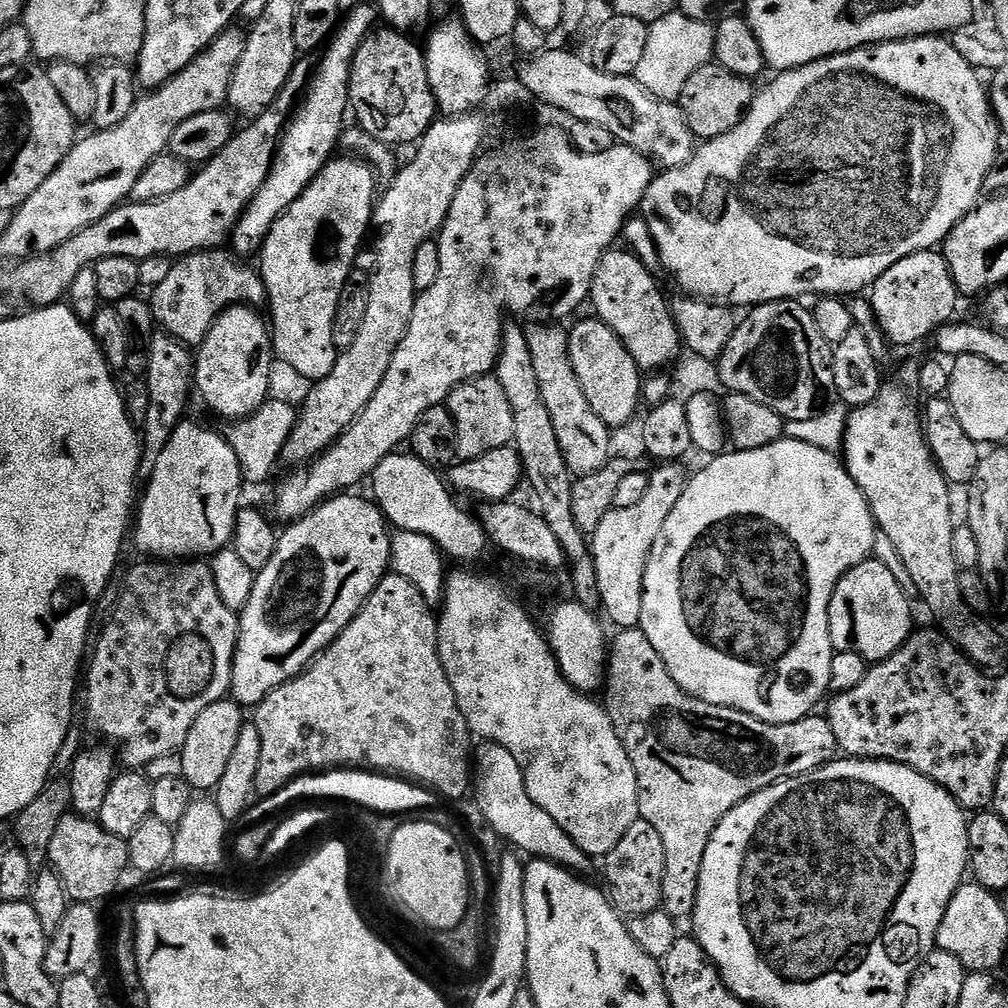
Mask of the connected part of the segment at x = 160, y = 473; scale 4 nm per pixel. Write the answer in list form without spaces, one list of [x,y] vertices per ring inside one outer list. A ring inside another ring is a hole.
[[[182,420],[171,434],[138,504],[132,539],[146,555],[143,557],[152,560],[176,562],[213,556],[235,535],[244,487],[237,454],[221,433],[190,420]]]

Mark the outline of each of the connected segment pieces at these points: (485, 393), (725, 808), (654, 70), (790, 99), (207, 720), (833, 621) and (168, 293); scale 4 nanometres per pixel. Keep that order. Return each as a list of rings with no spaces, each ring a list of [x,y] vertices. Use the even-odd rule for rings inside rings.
[[[495,375],[475,376],[465,384],[459,384],[448,395],[446,407],[454,418],[456,427],[456,454],[460,460],[478,458],[490,450],[506,448],[512,444],[514,414],[510,414],[510,401]]]
[[[621,628],[615,633],[617,636],[610,640],[610,647],[607,649],[607,663],[606,663],[606,687],[603,689],[604,697],[602,697],[603,703],[608,709],[608,717],[610,722],[614,726],[614,730],[618,734],[618,738],[622,742],[622,746],[626,750],[626,754],[630,758],[630,762],[634,766],[634,774],[638,778],[638,806],[640,807],[640,819],[650,822],[654,826],[654,830],[658,830],[658,835],[662,838],[662,846],[666,850],[666,874],[662,874],[662,898],[660,899],[660,908],[668,916],[671,916],[673,920],[677,922],[687,921],[692,915],[692,910],[696,905],[696,894],[698,892],[698,878],[700,877],[700,871],[702,870],[702,858],[706,854],[706,846],[710,842],[710,838],[714,834],[714,830],[722,822],[722,818],[726,814],[730,814],[730,810],[734,810],[734,806],[741,804],[746,798],[750,798],[755,792],[761,792],[764,788],[769,788],[770,785],[778,783],[780,780],[788,780],[792,776],[801,776],[803,772],[813,772],[814,769],[820,768],[824,764],[831,764],[833,760],[837,759],[838,749],[836,746],[836,739],[834,738],[834,730],[830,730],[827,719],[823,715],[813,714],[811,716],[805,716],[803,720],[794,722],[793,724],[767,724],[762,722],[758,718],[754,718],[750,714],[745,712],[739,712],[737,708],[727,708],[726,706],[714,706],[710,702],[702,702],[698,698],[688,695],[678,686],[678,682],[674,682],[674,678],[670,674],[670,670],[666,670],[666,666],[662,662],[662,658],[658,658],[658,650],[654,650],[654,646],[650,646],[650,638],[646,638],[646,634],[642,629],[638,628]]]
[[[674,10],[649,23],[646,51],[638,61],[636,81],[650,94],[654,94],[654,98],[679,101],[686,82],[690,82],[690,77],[694,75],[694,70],[713,63],[715,50],[714,28],[707,19],[686,18],[685,14]]]
[[[943,35],[938,36],[915,36],[909,40],[891,40],[885,44],[869,44],[866,48],[858,50],[850,50],[846,54],[838,54],[831,56],[825,60],[815,60],[801,68],[791,68],[788,72],[779,73],[773,84],[768,84],[764,89],[755,93],[752,105],[748,108],[748,113],[738,122],[738,126],[734,126],[734,130],[730,130],[726,134],[722,134],[713,140],[705,140],[693,151],[690,162],[686,162],[681,168],[669,168],[661,171],[659,175],[653,179],[652,184],[646,190],[646,194],[642,198],[638,212],[643,216],[645,222],[652,230],[652,238],[656,243],[656,249],[660,255],[660,262],[663,271],[668,271],[672,275],[672,280],[681,288],[681,293],[687,294],[692,298],[699,298],[709,302],[719,302],[724,306],[731,306],[733,309],[743,310],[751,309],[758,304],[769,304],[775,300],[795,300],[799,301],[800,296],[812,296],[823,298],[826,296],[834,296],[837,298],[848,298],[853,294],[860,294],[863,290],[871,289],[882,273],[890,270],[890,266],[894,266],[894,262],[898,262],[902,258],[906,258],[915,252],[927,252],[935,249],[937,246],[943,245],[944,239],[950,234],[950,230],[954,230],[954,226],[958,226],[958,222],[962,222],[962,218],[968,213],[980,199],[980,191],[986,182],[986,178],[990,174],[990,170],[996,164],[996,158],[1002,151],[1000,139],[1002,133],[1000,125],[996,123],[996,113],[992,110],[992,102],[990,99],[989,89],[980,81],[981,73],[972,67],[970,62],[966,62],[966,58],[962,58],[962,54],[958,54],[958,50],[952,44],[951,39],[945,38]]]
[[[225,698],[206,706],[206,710],[198,714],[194,726],[190,726],[190,734],[178,753],[180,759],[178,772],[197,793],[208,794],[218,788],[222,774],[229,763],[230,754],[238,741],[239,730],[245,724],[244,712],[245,709],[235,700]]]
[[[869,558],[854,566],[836,583],[828,607],[828,629],[832,646],[836,652],[853,652],[869,662],[879,662],[890,658],[897,652],[914,631],[912,608],[908,605],[908,596],[904,593],[905,585],[901,577],[891,572],[880,558]]]
[[[228,250],[189,252],[179,257],[173,263],[170,274],[166,274],[165,280],[158,282],[158,286],[150,292],[157,325],[175,340],[189,346],[199,346],[212,329],[212,323],[233,304],[259,309],[267,298],[268,291],[259,271],[253,265],[251,268],[248,262],[238,262]]]

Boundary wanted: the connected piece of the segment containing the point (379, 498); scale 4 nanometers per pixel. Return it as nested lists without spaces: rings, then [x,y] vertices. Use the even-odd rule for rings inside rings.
[[[397,451],[378,462],[370,477],[371,484],[371,499],[393,529],[426,534],[426,538],[434,541],[449,561],[476,560],[490,548],[490,541],[479,519],[456,505],[457,497],[450,491],[445,477],[407,451]]]

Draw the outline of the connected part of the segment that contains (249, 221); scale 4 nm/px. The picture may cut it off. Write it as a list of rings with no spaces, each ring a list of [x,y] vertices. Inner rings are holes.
[[[371,3],[360,4],[352,13],[343,17],[333,37],[323,49],[324,57],[320,60],[320,72],[312,76],[312,85],[304,96],[304,101],[296,108],[292,121],[284,128],[280,136],[280,148],[275,149],[272,158],[272,169],[268,171],[266,182],[254,194],[248,209],[240,215],[230,237],[230,248],[237,257],[248,258],[248,255],[259,253],[264,247],[264,239],[270,234],[274,222],[290,207],[318,178],[318,174],[333,159],[332,152],[341,143],[346,131],[344,115],[349,115],[348,79],[352,73],[352,60],[356,51],[362,46],[368,33],[377,23],[378,13]]]

